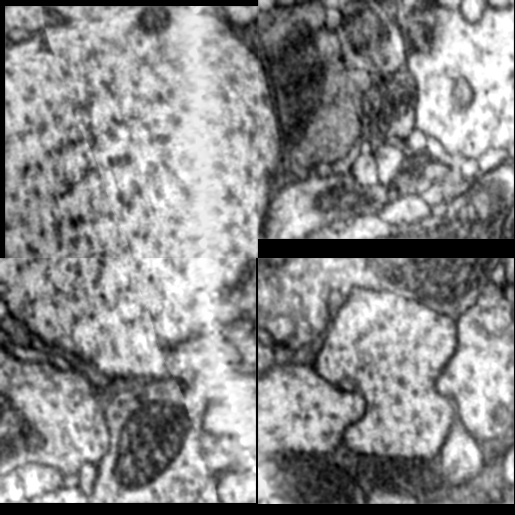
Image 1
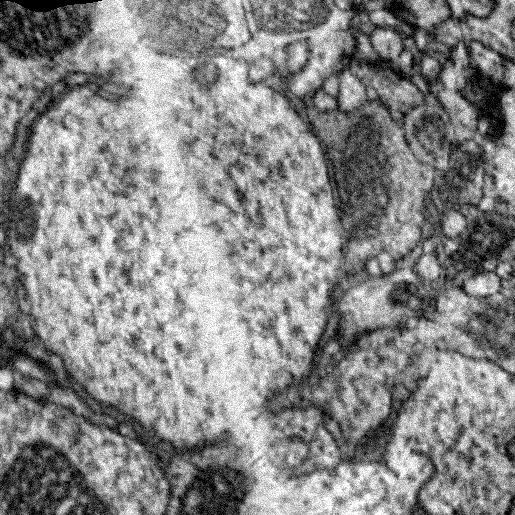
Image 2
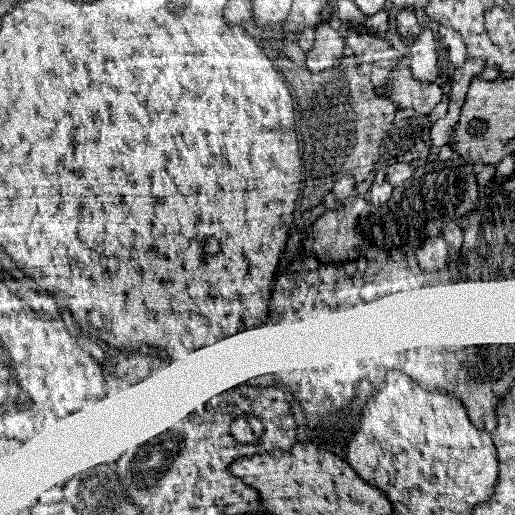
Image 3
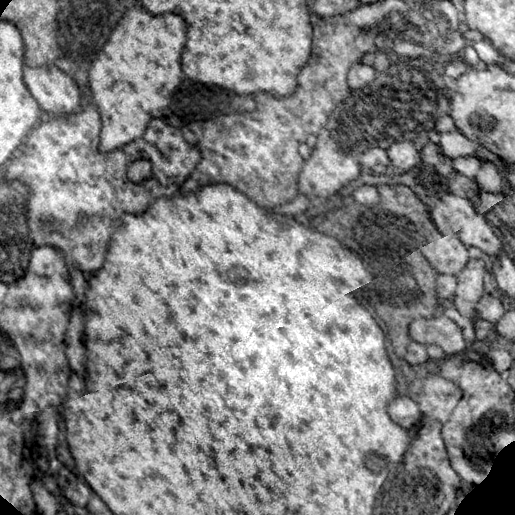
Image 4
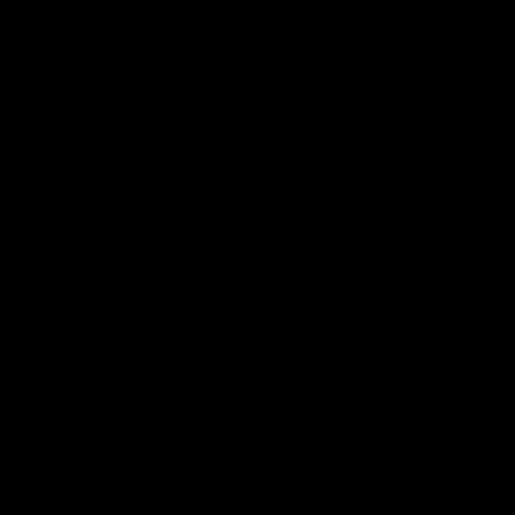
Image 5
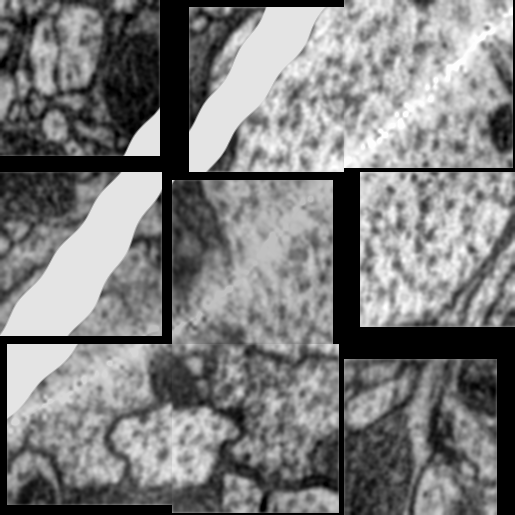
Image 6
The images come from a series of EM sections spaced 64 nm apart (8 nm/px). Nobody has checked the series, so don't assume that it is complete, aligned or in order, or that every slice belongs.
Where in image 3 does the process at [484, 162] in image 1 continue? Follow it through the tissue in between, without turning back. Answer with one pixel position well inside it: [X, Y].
[505, 170]

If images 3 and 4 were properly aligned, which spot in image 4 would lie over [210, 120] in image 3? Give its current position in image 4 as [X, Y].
[306, 366]

